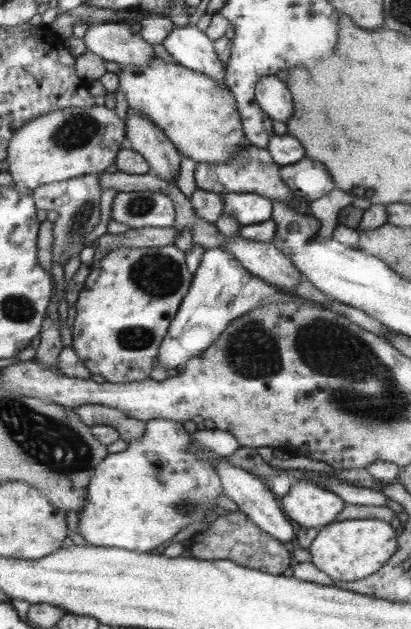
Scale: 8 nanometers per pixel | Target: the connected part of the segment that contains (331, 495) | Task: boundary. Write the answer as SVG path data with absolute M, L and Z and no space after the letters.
M300 480L291 485L290 490L280 499L280 505L284 513L305 528L322 528L338 520L340 513L344 511L346 501L333 490L327 490L308 480Z

